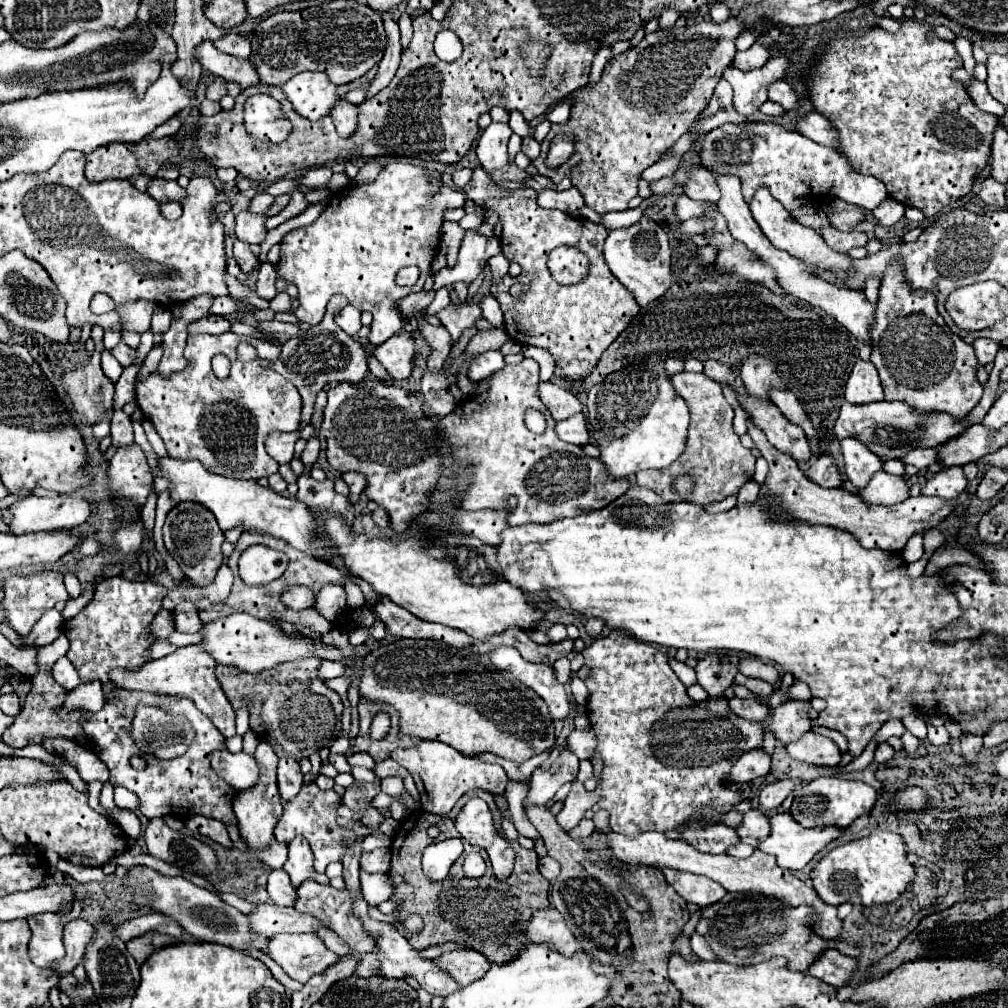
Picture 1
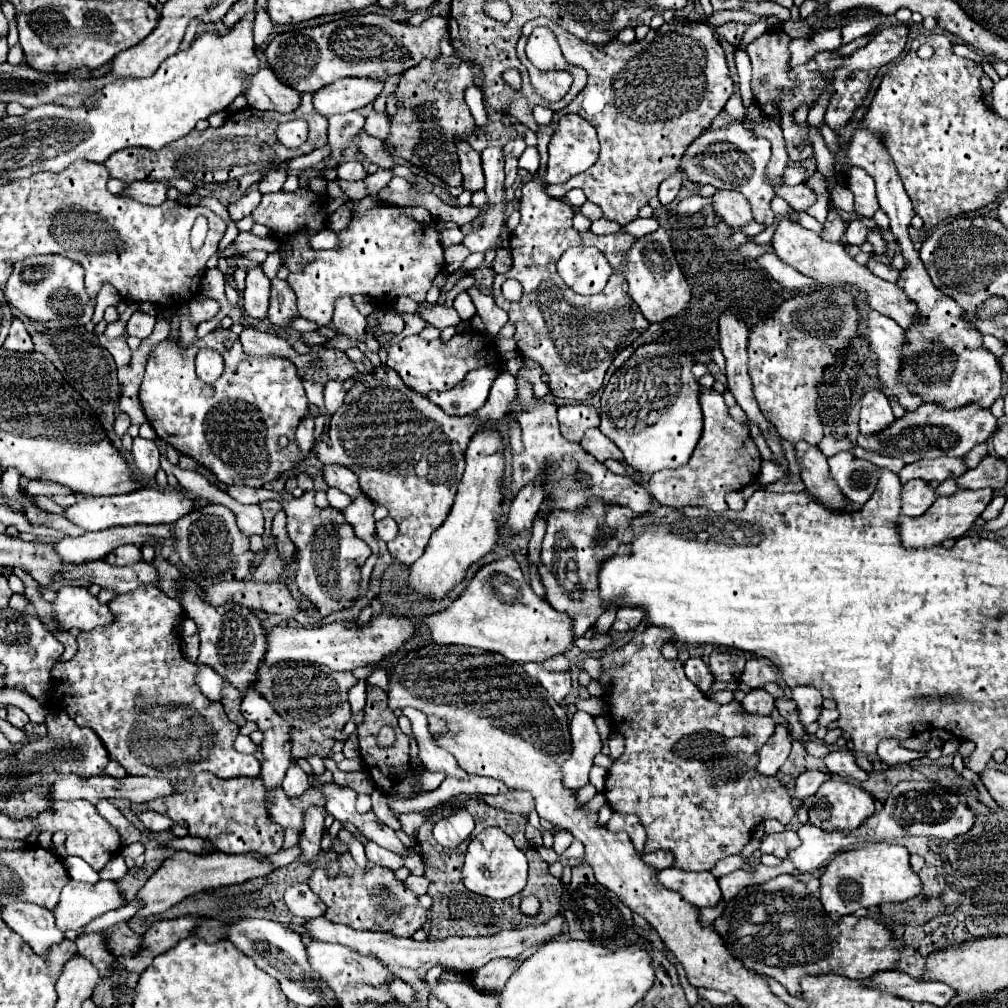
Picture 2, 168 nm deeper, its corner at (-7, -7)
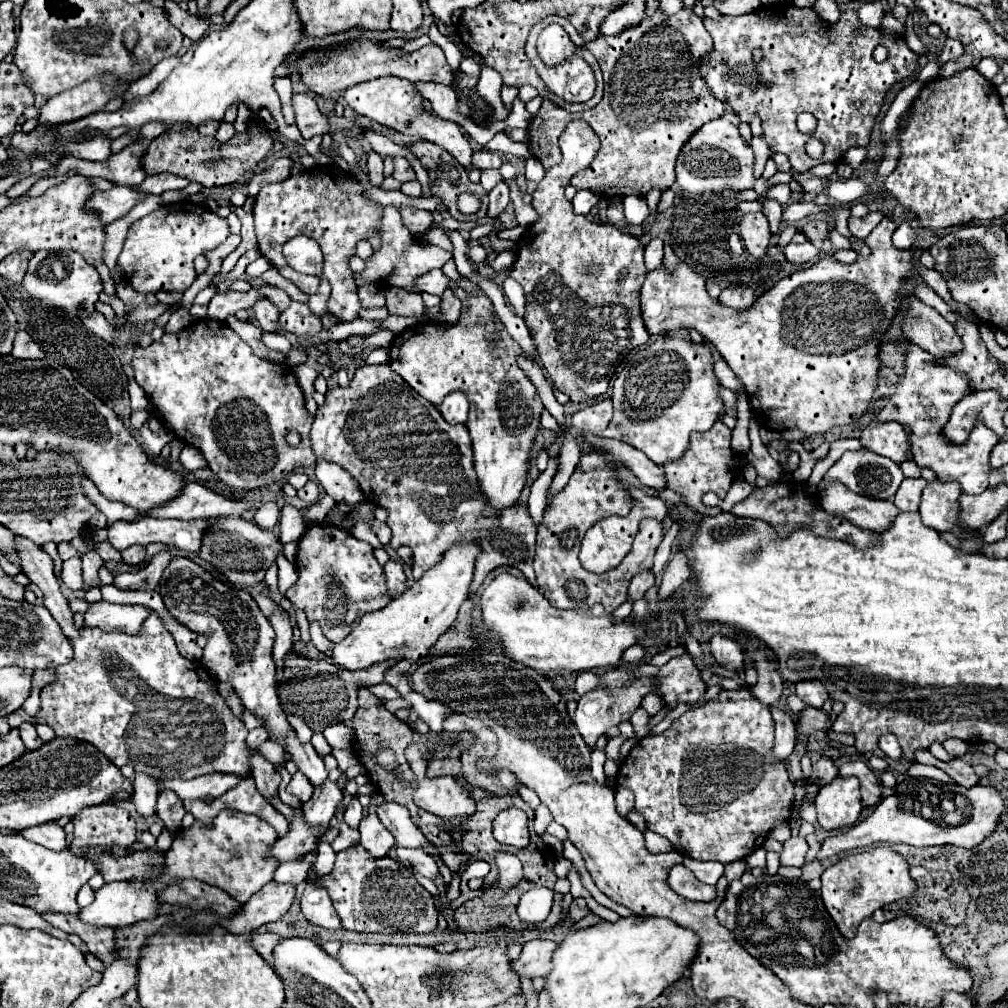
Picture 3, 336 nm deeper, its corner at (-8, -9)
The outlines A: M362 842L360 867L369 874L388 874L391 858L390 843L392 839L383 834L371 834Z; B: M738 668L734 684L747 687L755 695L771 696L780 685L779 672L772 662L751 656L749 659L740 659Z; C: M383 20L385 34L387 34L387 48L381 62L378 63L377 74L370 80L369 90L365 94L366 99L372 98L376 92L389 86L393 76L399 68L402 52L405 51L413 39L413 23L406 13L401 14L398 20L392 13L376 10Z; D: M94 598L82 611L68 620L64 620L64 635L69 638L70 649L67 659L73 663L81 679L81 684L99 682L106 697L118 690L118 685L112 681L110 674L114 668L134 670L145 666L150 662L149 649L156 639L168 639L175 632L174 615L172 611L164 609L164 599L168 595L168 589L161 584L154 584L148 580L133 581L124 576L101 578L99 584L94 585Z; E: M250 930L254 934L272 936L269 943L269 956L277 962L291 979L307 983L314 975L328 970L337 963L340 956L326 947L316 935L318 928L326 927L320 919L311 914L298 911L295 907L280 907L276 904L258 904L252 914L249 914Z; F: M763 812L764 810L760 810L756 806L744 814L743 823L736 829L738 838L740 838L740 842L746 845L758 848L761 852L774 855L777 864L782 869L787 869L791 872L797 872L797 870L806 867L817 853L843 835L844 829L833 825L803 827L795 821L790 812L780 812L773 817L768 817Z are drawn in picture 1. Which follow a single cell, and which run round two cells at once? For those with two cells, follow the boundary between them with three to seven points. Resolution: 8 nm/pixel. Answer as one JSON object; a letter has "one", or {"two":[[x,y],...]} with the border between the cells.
{"A":{"two":[[389,848],[375,847],[362,852]]},"B":{"two":[[739,672],[745,676],[759,677],[767,680],[776,689]]},"C":{"two":[[397,20],[396,24],[398,26],[402,51]]},"D":{"two":[[163,609],[154,616],[150,623],[150,632],[156,638]]},"E":{"two":[[315,934],[312,932],[281,932],[272,936]]},"F":{"two":[[770,817],[769,834],[757,845],[758,847]]}}

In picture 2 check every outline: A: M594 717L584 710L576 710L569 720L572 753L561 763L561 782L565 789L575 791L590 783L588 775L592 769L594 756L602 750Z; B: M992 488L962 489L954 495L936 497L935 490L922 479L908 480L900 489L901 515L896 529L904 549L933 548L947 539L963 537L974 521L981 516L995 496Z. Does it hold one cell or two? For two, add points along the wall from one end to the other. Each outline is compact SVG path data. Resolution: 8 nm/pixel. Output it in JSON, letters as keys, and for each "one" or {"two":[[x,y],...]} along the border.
{"A":"one","B":{"two":[[937,497],[920,515],[901,515]]}}

